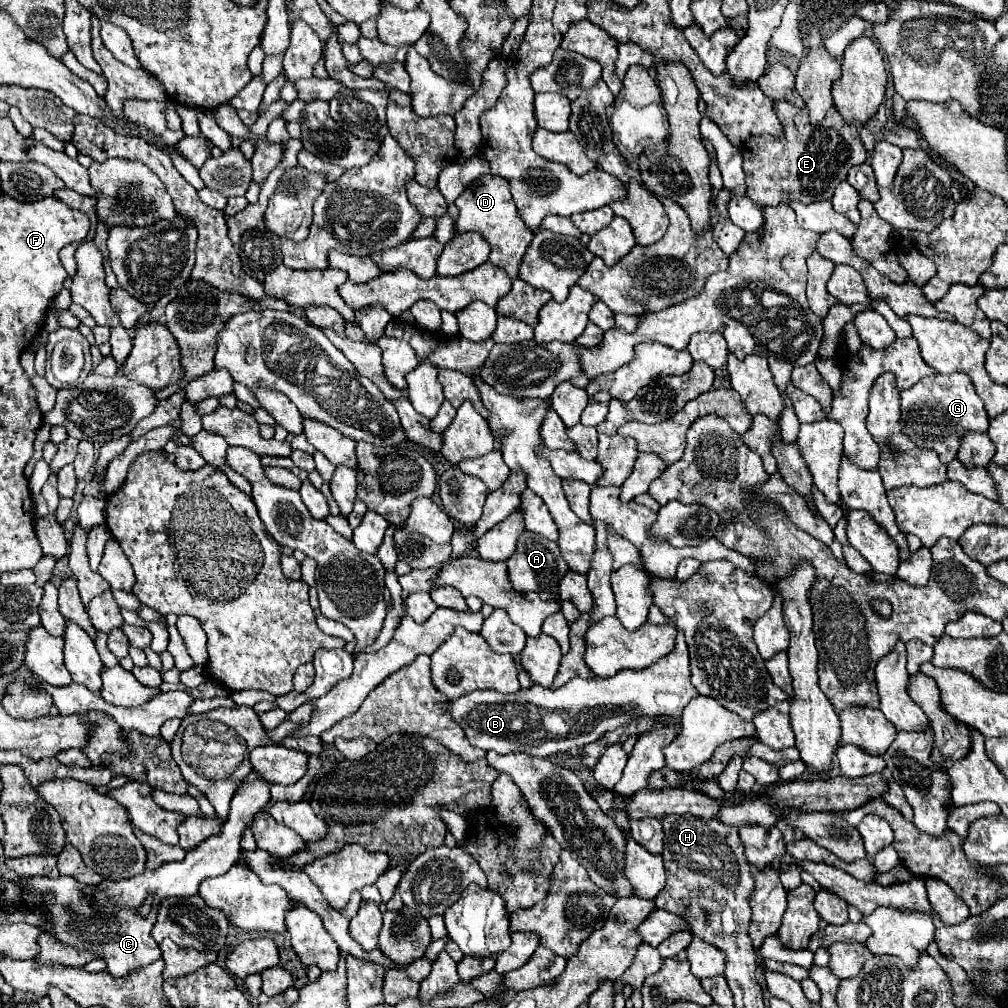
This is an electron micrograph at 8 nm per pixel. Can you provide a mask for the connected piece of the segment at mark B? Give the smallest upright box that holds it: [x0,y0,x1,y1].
[447,631,699,757]

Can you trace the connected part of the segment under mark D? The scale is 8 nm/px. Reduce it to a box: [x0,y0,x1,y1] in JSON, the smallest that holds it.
[455,175,533,279]

